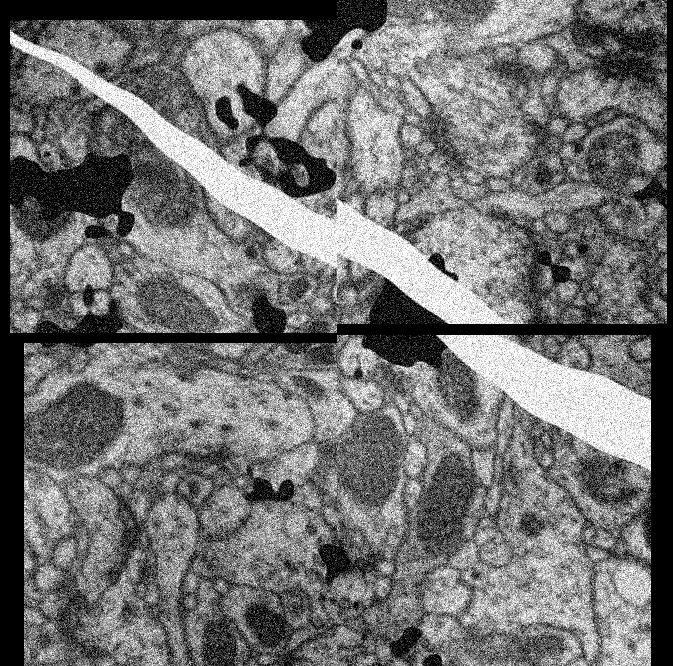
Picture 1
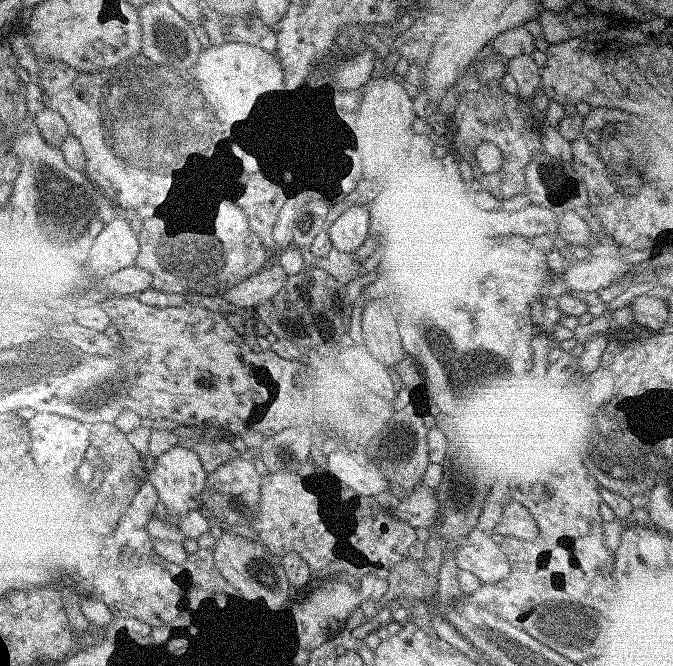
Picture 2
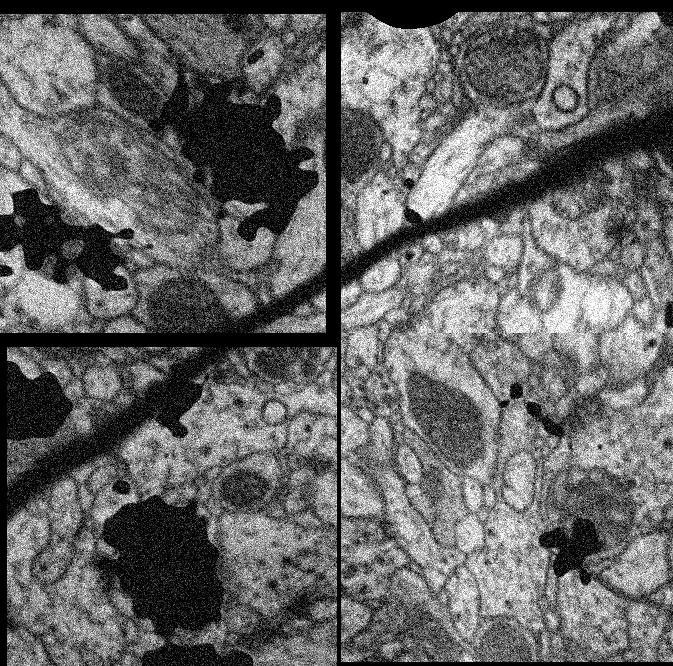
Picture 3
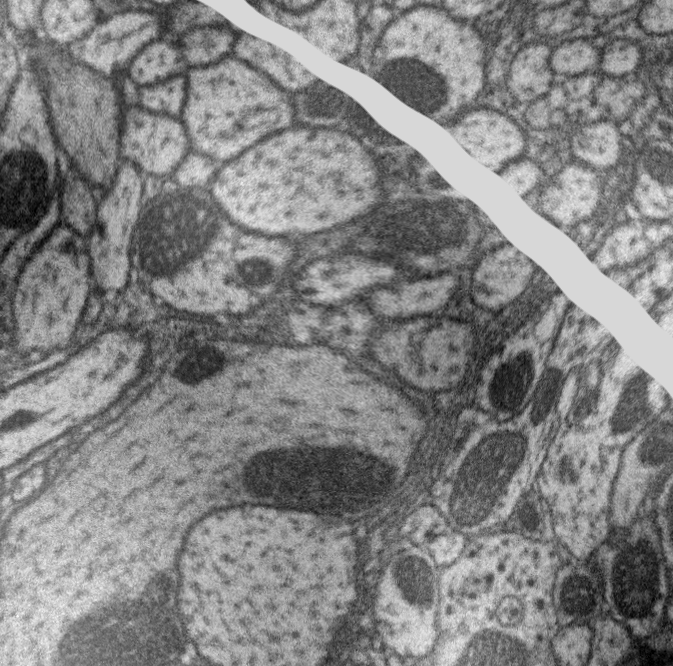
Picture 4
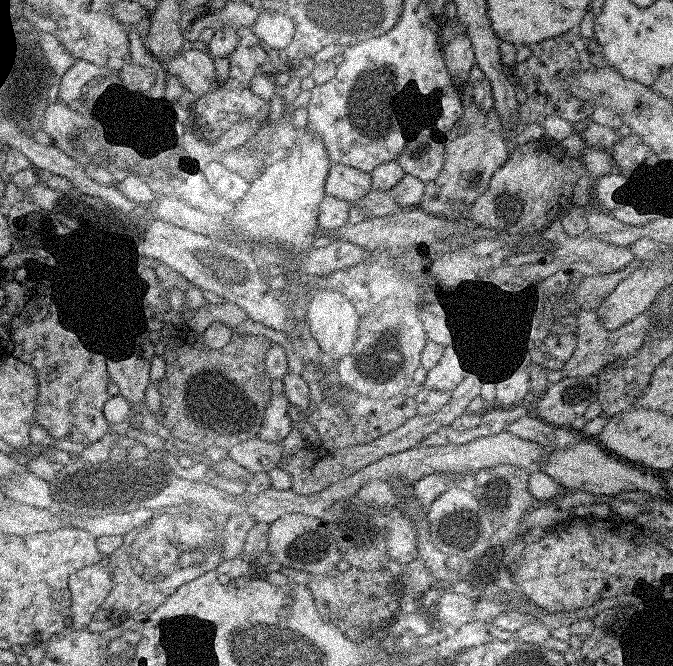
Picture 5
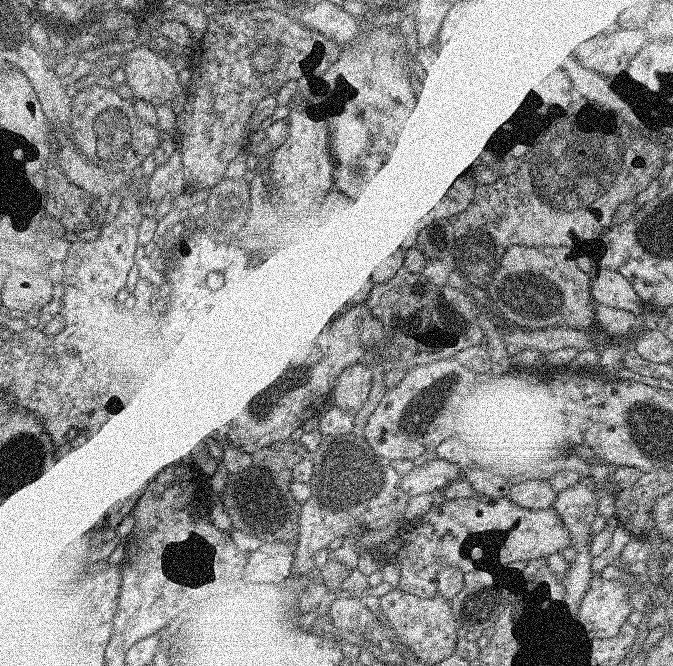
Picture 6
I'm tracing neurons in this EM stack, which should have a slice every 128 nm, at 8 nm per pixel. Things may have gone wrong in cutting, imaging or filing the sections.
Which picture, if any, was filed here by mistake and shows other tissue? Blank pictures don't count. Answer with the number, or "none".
4

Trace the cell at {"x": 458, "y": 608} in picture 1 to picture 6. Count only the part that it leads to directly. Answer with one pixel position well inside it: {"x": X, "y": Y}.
{"x": 272, "y": 562}

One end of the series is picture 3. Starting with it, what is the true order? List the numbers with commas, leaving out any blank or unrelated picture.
3, 2, 1, 6, 5

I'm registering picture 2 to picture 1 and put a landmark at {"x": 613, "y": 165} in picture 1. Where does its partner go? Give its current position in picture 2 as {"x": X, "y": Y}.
{"x": 619, "y": 164}

